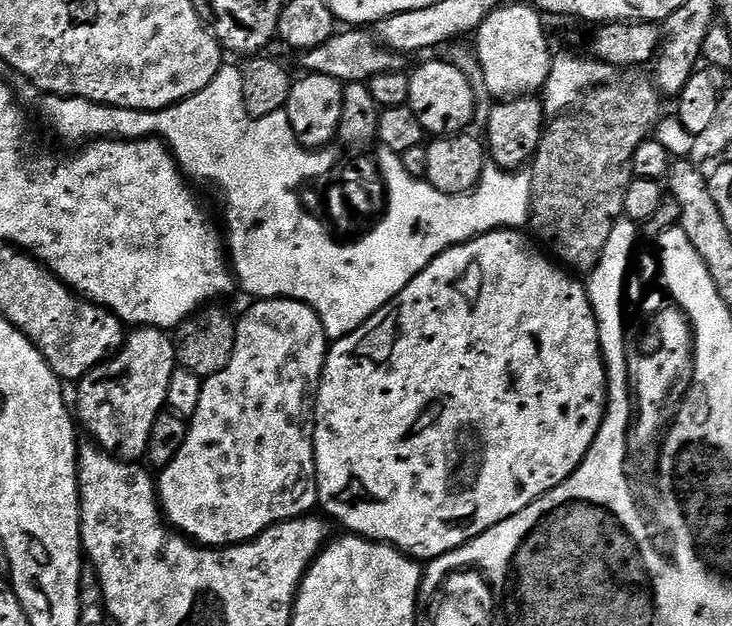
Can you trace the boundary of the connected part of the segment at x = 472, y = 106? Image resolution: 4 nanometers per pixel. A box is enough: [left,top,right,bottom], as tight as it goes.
[407,60,477,137]

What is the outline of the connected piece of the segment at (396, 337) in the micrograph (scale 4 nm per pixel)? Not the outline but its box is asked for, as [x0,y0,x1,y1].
[314,230,610,562]

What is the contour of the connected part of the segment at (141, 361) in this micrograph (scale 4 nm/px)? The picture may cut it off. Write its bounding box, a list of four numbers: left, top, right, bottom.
[74,326,177,461]

